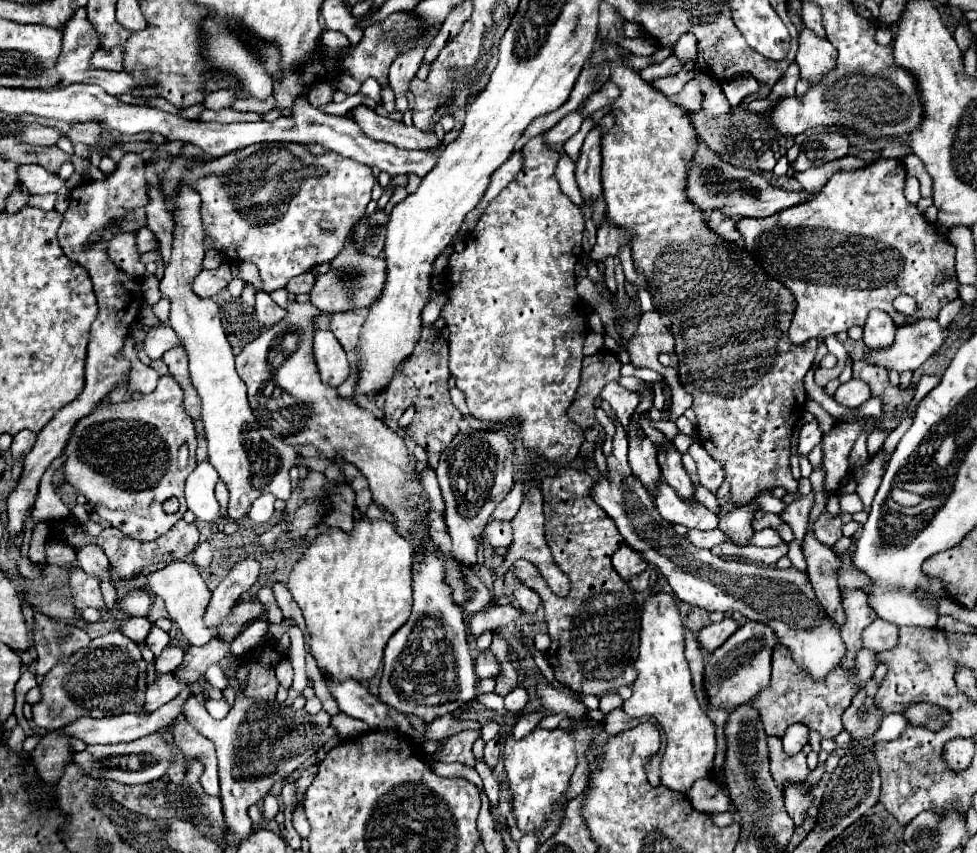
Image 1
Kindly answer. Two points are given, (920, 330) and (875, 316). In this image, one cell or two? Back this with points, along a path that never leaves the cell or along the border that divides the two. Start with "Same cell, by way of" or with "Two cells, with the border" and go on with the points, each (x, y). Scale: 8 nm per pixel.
Two cells, with the border (871, 350), (887, 349), (888, 347), (891, 347), (892, 343), (894, 343), (895, 341), (895, 336), (898, 327)

